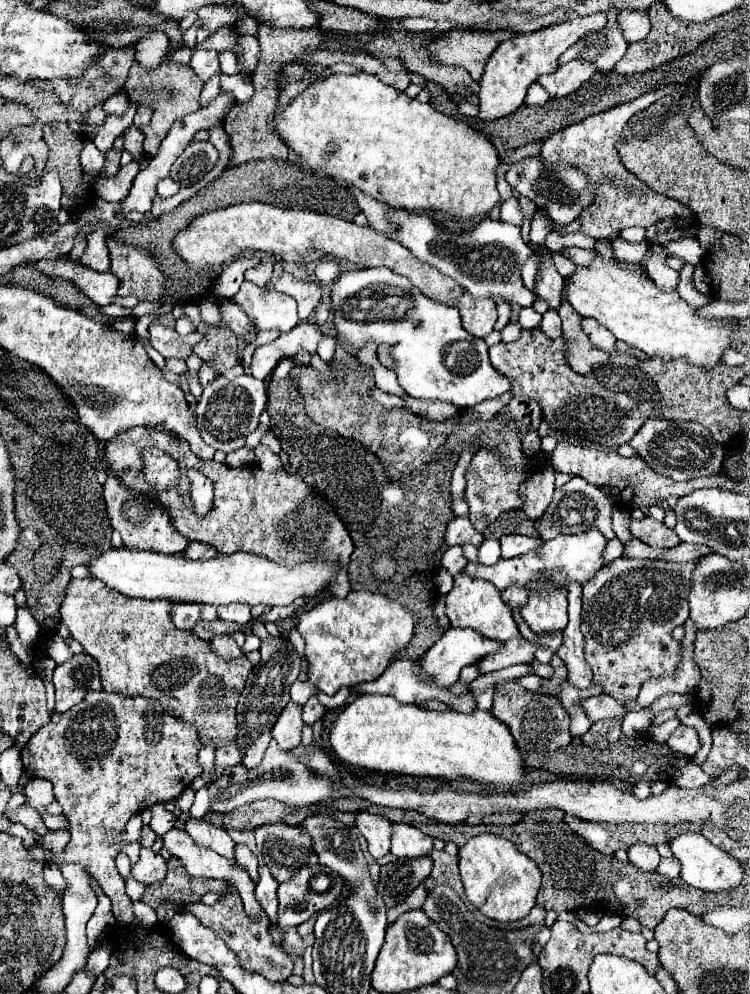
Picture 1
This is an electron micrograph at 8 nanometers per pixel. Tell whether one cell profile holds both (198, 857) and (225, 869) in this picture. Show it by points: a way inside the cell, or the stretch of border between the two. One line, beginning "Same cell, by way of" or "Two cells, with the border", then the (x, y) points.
Same cell, by way of (211, 860)

